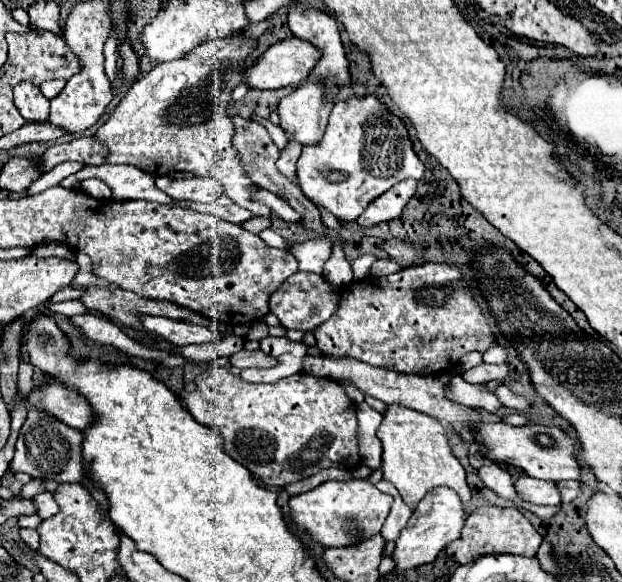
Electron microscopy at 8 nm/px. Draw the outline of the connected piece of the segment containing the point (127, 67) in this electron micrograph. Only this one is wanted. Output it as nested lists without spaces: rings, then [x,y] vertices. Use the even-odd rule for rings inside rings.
[[[126,42],[118,50],[120,50],[120,60],[122,60],[121,73],[127,79],[126,84],[132,84],[140,76],[140,72],[138,72],[138,58],[136,58],[136,54],[132,52],[132,48]]]

